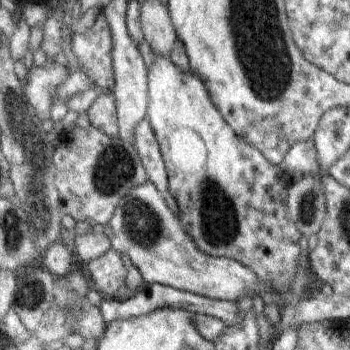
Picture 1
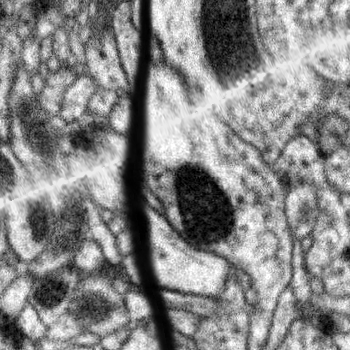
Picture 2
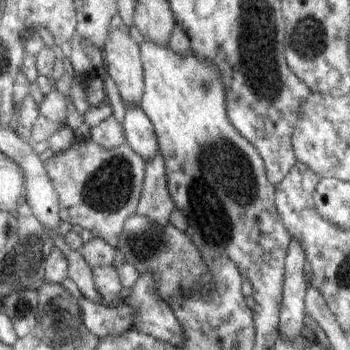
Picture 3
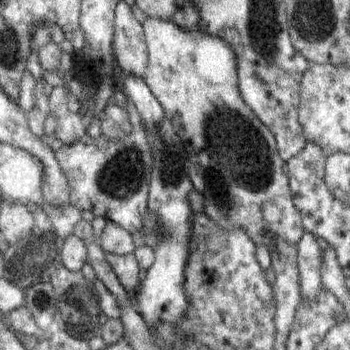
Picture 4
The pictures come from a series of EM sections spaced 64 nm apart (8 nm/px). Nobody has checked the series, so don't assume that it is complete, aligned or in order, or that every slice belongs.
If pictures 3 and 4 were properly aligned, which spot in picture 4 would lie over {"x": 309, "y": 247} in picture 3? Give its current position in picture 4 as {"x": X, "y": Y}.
{"x": 324, "y": 225}

